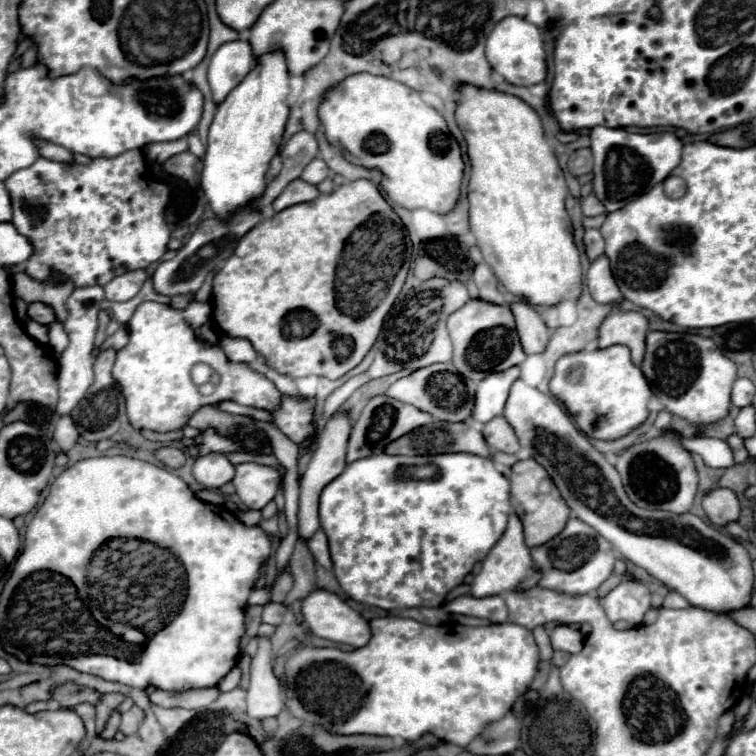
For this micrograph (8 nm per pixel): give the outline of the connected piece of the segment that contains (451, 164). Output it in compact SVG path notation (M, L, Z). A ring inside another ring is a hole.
M356 73L348 75L344 81L338 83L338 87L330 87L324 93L324 99L318 107L318 117L324 127L324 135L328 143L334 147L344 149L344 157L350 163L356 163L366 169L378 169L384 173L384 181L380 181L386 195L404 209L428 209L434 213L448 213L458 195L464 175L464 161L460 155L460 145L450 135L444 117L430 105L426 105L418 91L388 79L378 77L372 73Z

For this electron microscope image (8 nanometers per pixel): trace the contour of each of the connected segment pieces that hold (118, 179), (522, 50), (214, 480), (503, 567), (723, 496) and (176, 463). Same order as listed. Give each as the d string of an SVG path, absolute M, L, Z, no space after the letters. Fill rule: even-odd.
M130 149L118 157L112 157L112 159L106 159L106 157L96 157L92 159L90 163L86 165L80 165L80 163L60 163L60 161L50 161L50 159L44 159L44 157L38 157L36 163L32 163L30 167L26 169L20 169L16 173L12 173L8 177L8 193L10 193L10 201L12 201L12 225L20 231L20 235L24 235L34 251L32 251L32 259L28 259L28 263L24 263L24 273L36 281L44 281L44 279L50 279L52 273L62 273L62 275L68 275L68 279L72 279L72 283L76 287L88 287L88 285L100 285L104 287L106 283L110 283L114 277L126 273L126 271L136 271L136 269L146 269L150 263L158 261L166 251L168 251L168 241L170 241L170 227L166 225L166 219L164 219L164 211L166 211L166 205L168 205L168 199L170 199L170 189L168 185L160 183L160 181L152 181L152 179L146 179L144 181L144 173L146 173L146 159L144 159L144 153L142 149Z
M510 15L496 23L486 41L486 59L492 69L512 85L536 85L546 79L546 53L542 35L538 27L528 23L524 17Z
M210 453L194 461L194 479L206 489L218 489L232 481L234 465L222 453Z
M512 513L510 519L508 519L508 527L506 527L502 539L492 547L492 551L488 553L488 557L482 561L482 571L474 577L472 595L474 597L490 597L490 595L500 595L504 591L510 591L522 579L526 579L532 569L534 569L532 567L532 555L530 555L530 549L524 543L522 523L520 523L518 515Z
M712 489L702 499L702 509L716 527L724 527L740 517L740 503L730 489Z
M162 447L162 449L156 449L156 451L154 451L154 457L156 457L162 465L166 465L166 467L170 467L170 469L182 467L184 461L186 461L184 451L182 451L182 449L176 449L176 447Z

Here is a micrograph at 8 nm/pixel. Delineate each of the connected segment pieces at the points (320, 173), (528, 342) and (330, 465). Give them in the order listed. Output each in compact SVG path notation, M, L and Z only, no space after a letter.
M316 157L316 159L312 159L312 163L308 163L306 167L304 167L304 171L302 171L302 179L306 181L306 183L312 183L312 185L318 185L318 183L322 183L326 177L328 177L328 165L320 159L320 157Z
M526 301L510 303L510 309L516 319L516 331L520 335L520 343L528 355L544 351L548 339L550 339L550 329L540 317L540 313Z
M340 409L336 411L328 421L326 421L326 431L324 427L318 431L318 437L316 437L316 449L312 453L312 459L308 463L308 469L304 471L302 479L300 479L300 511L298 511L298 533L302 539L310 537L312 533L316 533L320 529L320 523L318 523L318 499L320 499L320 493L322 489L334 481L346 467L346 443L348 443L348 437L350 437L350 429L352 429L352 423L350 423L350 413Z

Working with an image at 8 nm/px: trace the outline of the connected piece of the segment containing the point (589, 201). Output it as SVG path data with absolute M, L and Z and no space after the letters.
M590 193L586 199L582 199L582 213L586 217L596 217L596 215L604 215L604 205Z

